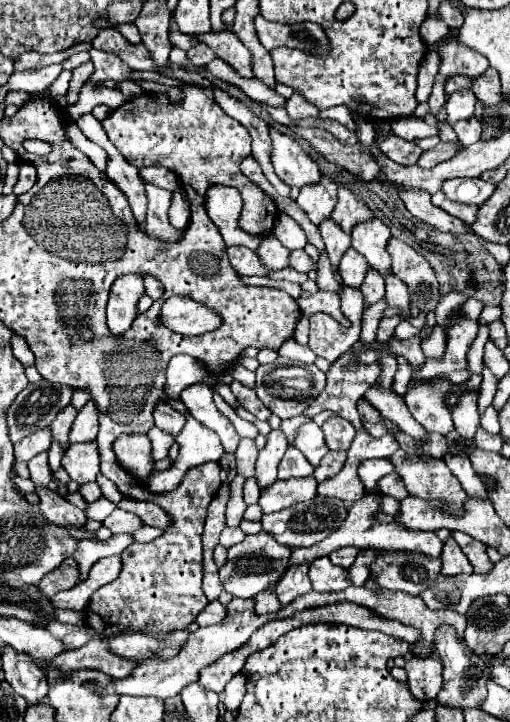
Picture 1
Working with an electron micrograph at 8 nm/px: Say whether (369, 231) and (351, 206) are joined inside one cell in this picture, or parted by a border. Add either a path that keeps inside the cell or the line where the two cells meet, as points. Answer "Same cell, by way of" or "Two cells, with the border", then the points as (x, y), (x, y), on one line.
Two cells, with the border (350, 234), (352, 228), (355, 227), (356, 224), (364, 223), (366, 220), (370, 221), (371, 219), (373, 219), (373, 215)

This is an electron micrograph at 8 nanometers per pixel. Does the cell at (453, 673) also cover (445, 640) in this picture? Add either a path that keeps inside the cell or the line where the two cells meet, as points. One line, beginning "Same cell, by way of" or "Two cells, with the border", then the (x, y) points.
Same cell, by way of (457, 656)

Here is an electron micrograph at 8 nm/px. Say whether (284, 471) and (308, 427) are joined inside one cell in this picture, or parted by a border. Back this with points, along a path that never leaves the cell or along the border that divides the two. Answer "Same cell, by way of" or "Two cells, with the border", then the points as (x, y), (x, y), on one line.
Two cells, with the border (291, 444), (298, 448), (306, 457), (306, 460), (315, 467)

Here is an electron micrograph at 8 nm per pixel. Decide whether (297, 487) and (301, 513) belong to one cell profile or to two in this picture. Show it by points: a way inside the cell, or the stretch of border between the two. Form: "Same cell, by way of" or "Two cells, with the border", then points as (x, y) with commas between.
Two cells, with the border (263, 515), (279, 512), (284, 508), (289, 508), (290, 506), (299, 504), (300, 502), (312, 500), (312, 498), (315, 498), (317, 495)

